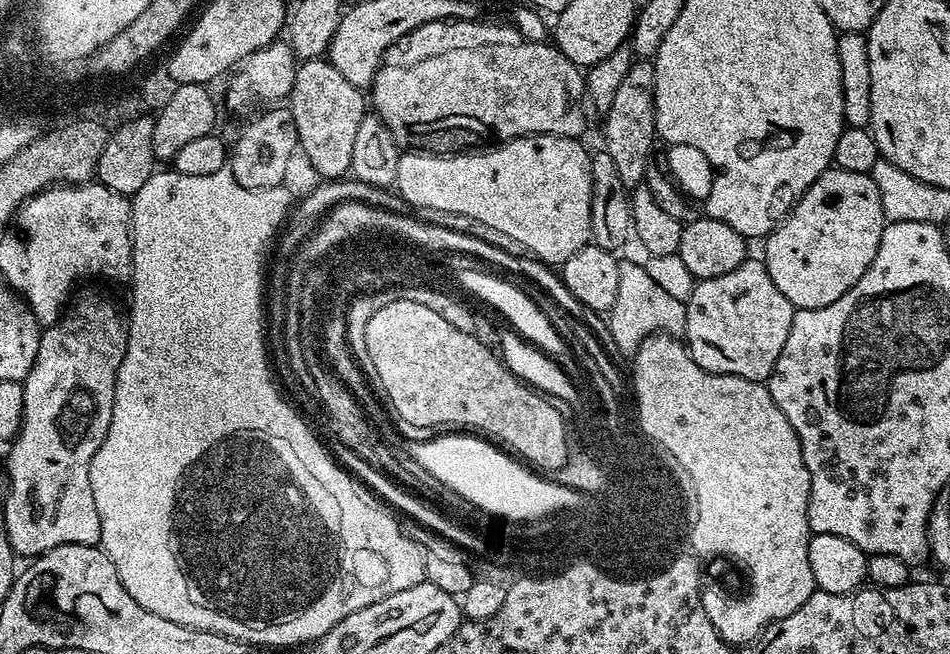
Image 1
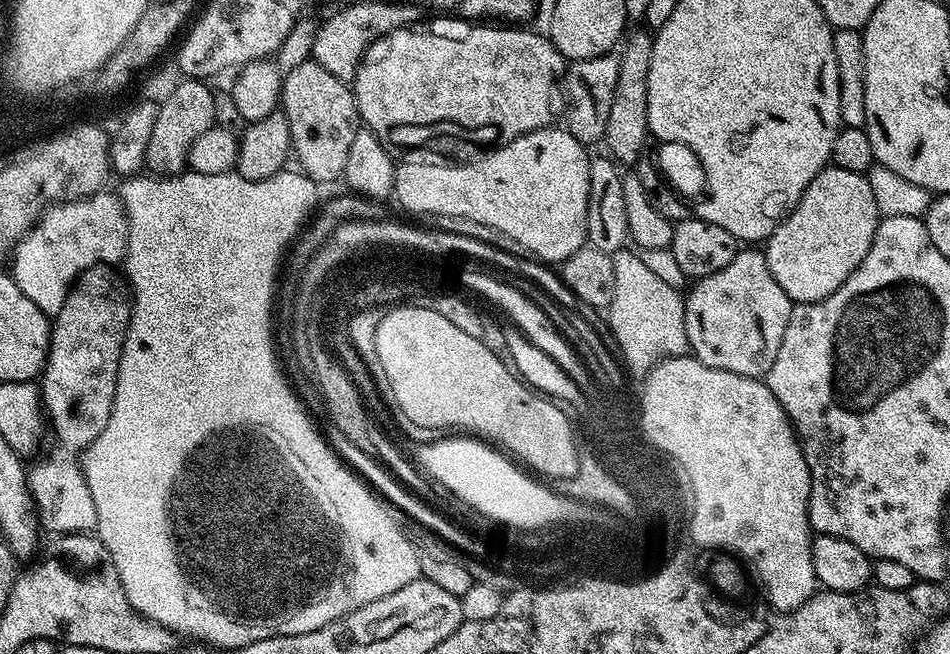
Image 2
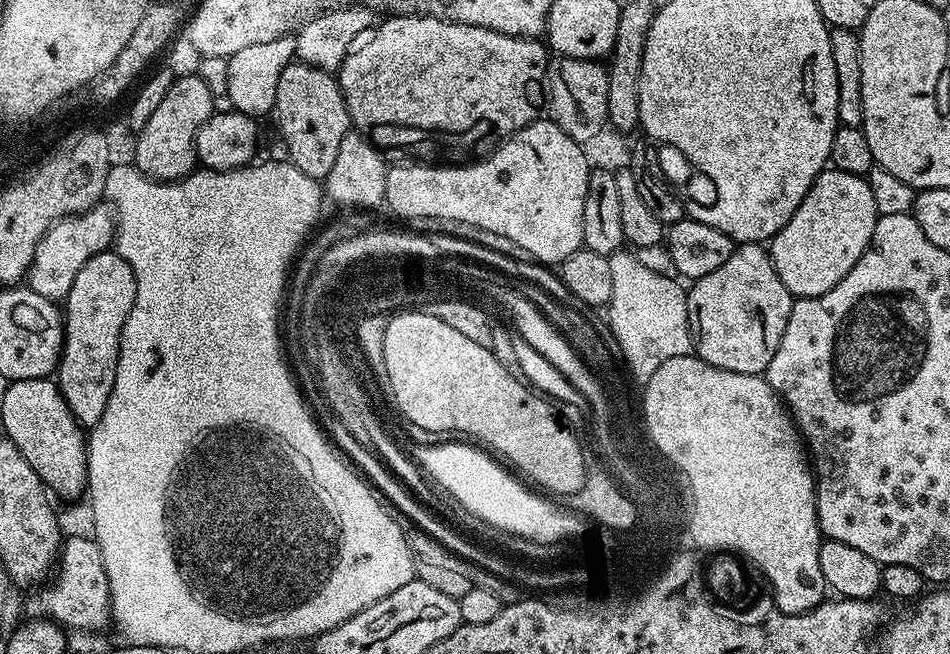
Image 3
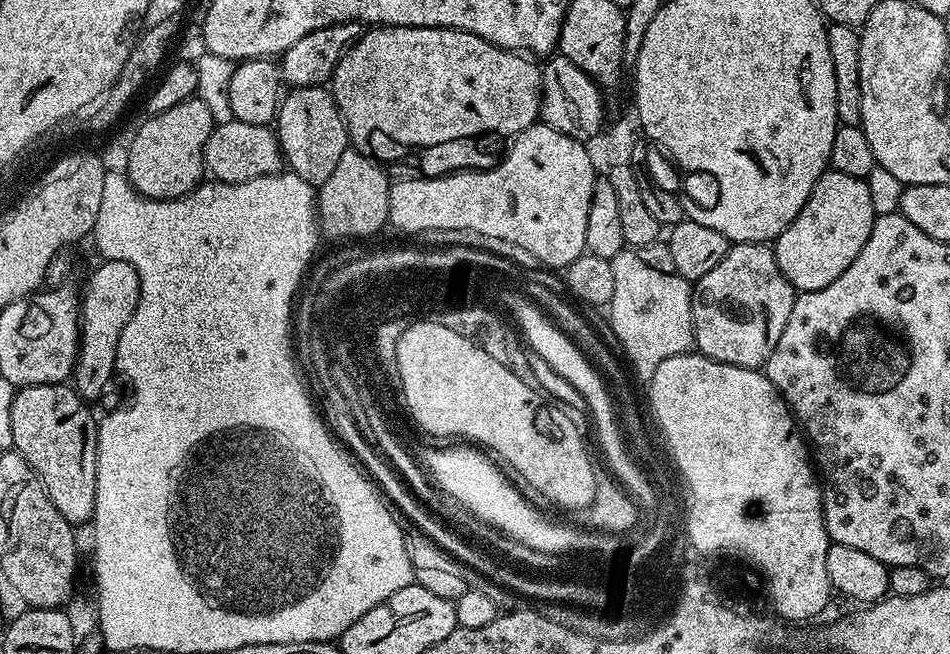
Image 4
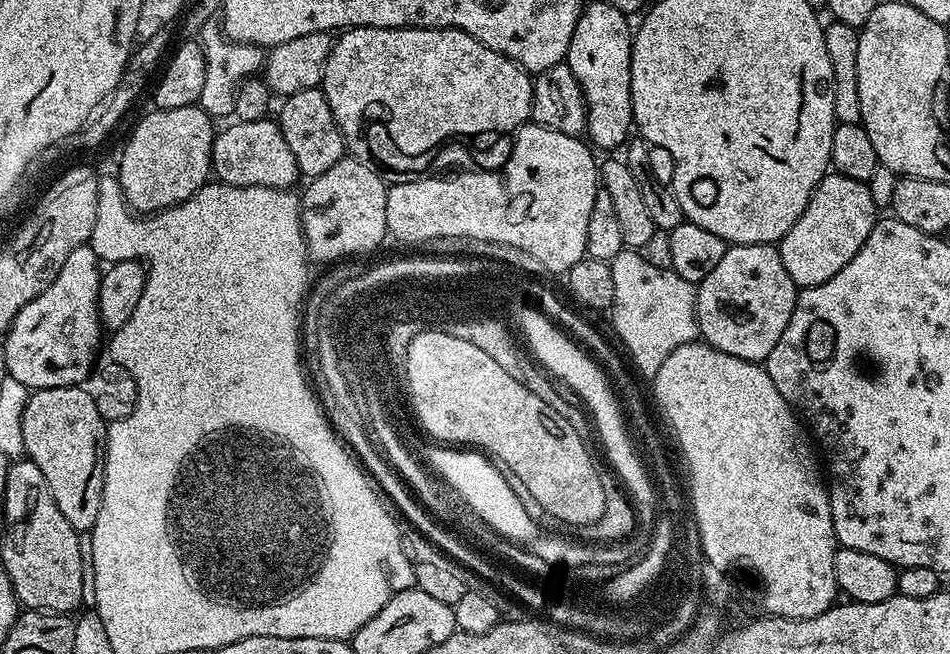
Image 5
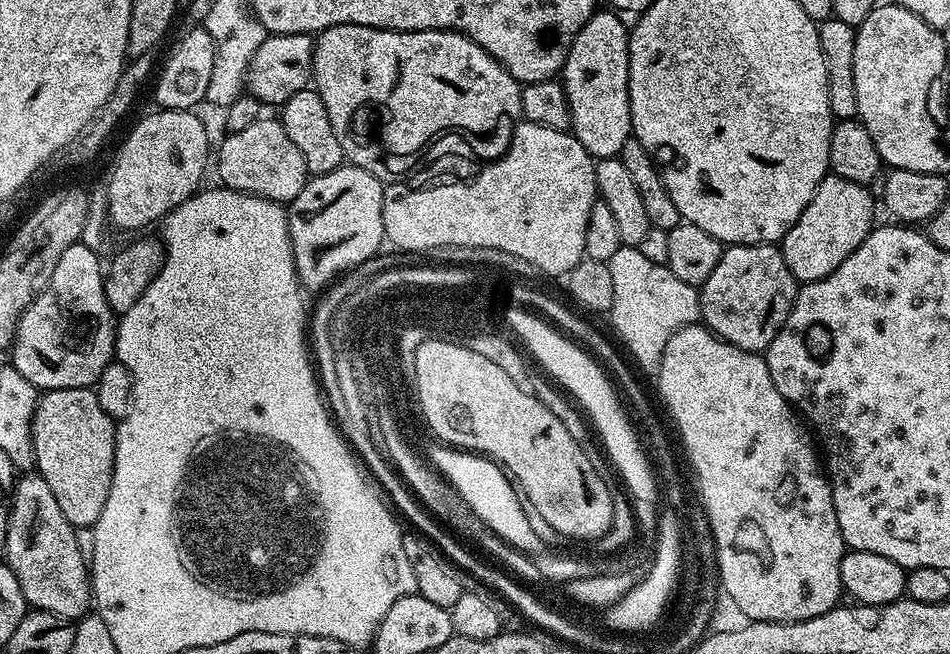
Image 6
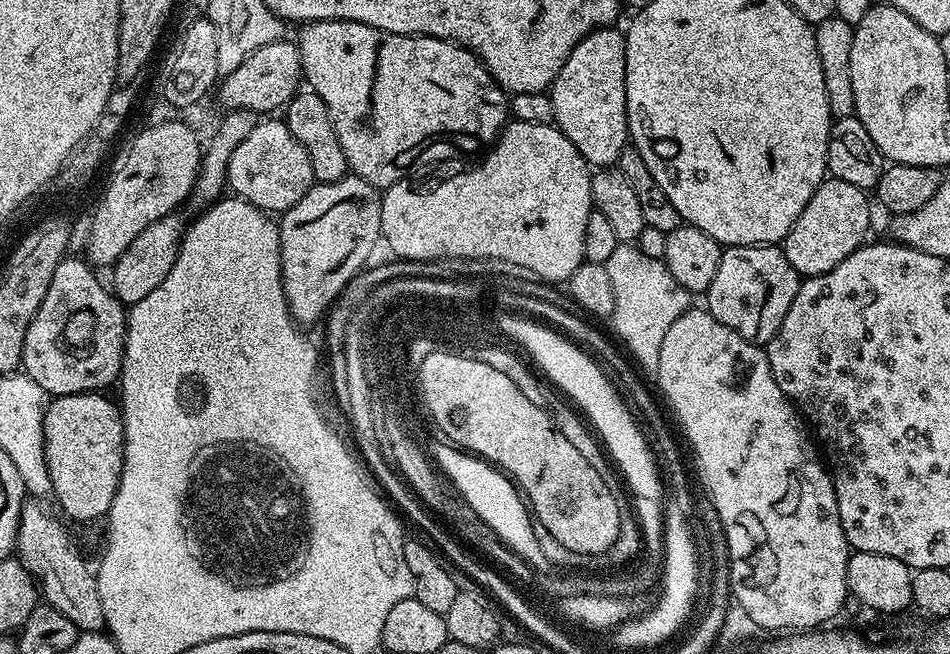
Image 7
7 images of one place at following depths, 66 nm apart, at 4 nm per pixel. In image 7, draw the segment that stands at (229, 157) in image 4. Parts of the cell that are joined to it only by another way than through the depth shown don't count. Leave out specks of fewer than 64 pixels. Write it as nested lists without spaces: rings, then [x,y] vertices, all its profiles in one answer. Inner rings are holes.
[[[261,119],[236,144],[234,154],[230,154],[226,184],[233,188],[235,195],[241,200],[250,202],[255,208],[260,208],[269,214],[283,214],[289,212],[295,204],[302,202],[302,198],[312,189],[312,167],[310,154],[290,134],[287,123],[283,119]]]

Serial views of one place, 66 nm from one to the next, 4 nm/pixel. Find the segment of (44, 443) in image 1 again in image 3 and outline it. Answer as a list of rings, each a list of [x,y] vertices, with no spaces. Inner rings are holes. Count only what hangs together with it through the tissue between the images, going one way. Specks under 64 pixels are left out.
[[[114,250],[94,254],[78,270],[74,286],[70,286],[62,304],[64,347],[54,379],[70,406],[74,418],[82,426],[95,426],[106,410],[106,402],[114,390],[122,326],[134,306],[136,279],[134,270]]]

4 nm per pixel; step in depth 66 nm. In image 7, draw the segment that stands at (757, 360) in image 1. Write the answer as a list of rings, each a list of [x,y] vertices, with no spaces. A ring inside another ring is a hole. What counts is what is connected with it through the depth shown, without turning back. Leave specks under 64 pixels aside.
[[[759,244],[728,246],[721,251],[718,274],[714,274],[714,282],[708,287],[706,307],[718,322],[730,326],[730,330],[753,344],[764,346],[782,326],[782,318],[786,318],[794,294],[798,294],[801,279],[779,247]]]

